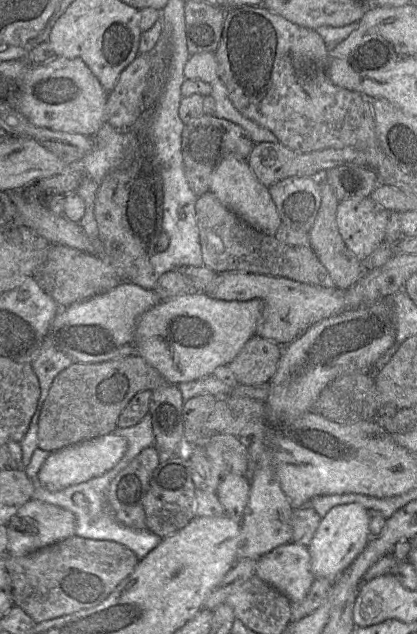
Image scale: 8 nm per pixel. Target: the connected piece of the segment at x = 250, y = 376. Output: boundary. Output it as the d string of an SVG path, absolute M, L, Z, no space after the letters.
M254 334L228 364L238 384L257 385L275 374L282 346Z

